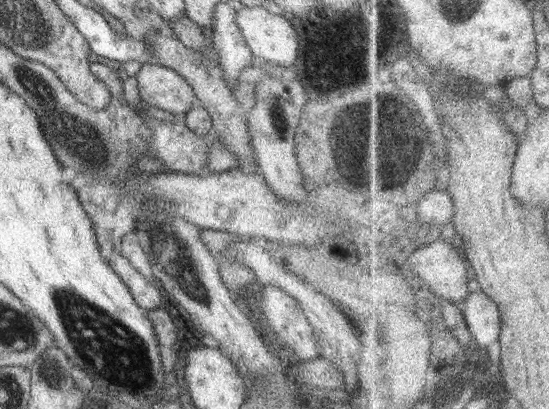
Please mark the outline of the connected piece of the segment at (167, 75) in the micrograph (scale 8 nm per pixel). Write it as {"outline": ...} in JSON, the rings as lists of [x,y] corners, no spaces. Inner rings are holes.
{"outline":[[[145,62],[135,75],[142,100],[175,116],[192,109],[193,87],[178,72],[163,65]]]}

